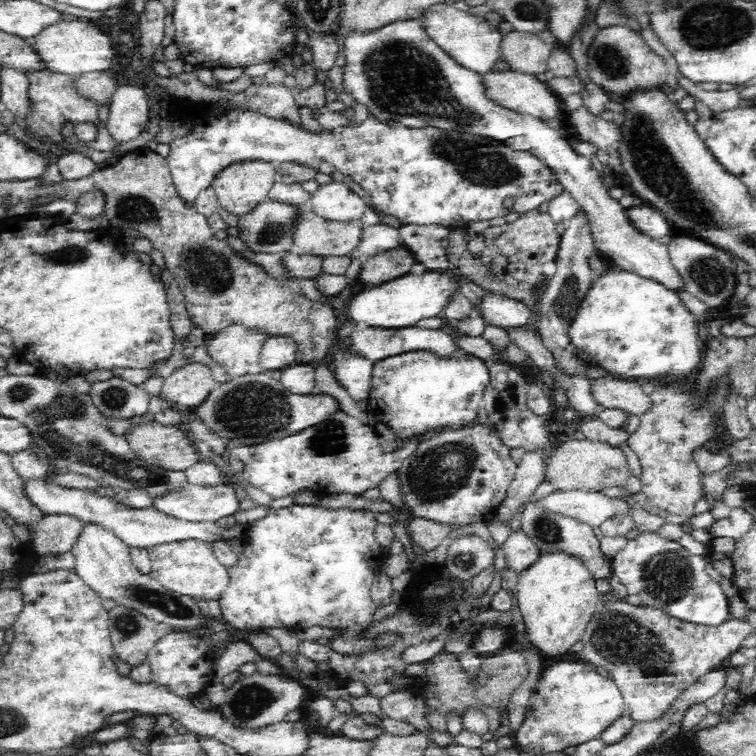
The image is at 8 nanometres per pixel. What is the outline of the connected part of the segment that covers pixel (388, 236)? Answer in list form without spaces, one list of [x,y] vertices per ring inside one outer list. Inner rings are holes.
[[[383,223],[377,225],[366,224],[361,244],[349,257],[351,259],[359,257],[363,262],[370,255],[398,247],[403,247],[403,243],[397,228]]]

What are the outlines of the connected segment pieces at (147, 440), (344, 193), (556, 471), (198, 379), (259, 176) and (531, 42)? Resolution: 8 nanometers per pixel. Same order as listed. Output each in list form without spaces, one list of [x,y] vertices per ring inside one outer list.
[[[158,422],[138,426],[130,438],[130,448],[148,465],[164,470],[185,471],[200,462],[197,447],[179,426],[163,426]]]
[[[332,181],[311,194],[308,208],[326,220],[348,222],[363,218],[366,203],[346,184]]]
[[[568,440],[552,447],[544,468],[544,480],[556,491],[586,490],[601,492],[608,486],[627,486],[630,469],[626,455],[620,448],[592,440]]]
[[[194,362],[174,370],[164,379],[160,397],[171,407],[193,409],[205,402],[218,384],[208,366]]]
[[[236,162],[218,173],[211,188],[226,212],[241,217],[252,212],[268,197],[275,168],[268,162]]]
[[[511,30],[500,40],[502,60],[516,72],[537,75],[548,69],[550,53],[554,47],[534,33]]]

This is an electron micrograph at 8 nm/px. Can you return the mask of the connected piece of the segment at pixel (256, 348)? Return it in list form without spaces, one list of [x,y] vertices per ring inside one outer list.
[[[230,325],[205,342],[210,358],[228,375],[228,380],[249,374],[259,362],[259,353],[268,335],[251,332],[244,326]]]

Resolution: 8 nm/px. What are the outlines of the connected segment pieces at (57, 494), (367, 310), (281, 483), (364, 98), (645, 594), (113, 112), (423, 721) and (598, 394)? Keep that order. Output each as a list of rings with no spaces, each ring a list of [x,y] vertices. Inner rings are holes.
[[[43,478],[24,480],[25,496],[29,498],[33,506],[38,507],[44,515],[61,514],[70,515],[85,523],[94,523],[110,529],[120,540],[130,548],[148,548],[161,544],[168,544],[188,539],[198,539],[206,542],[221,538],[224,529],[219,522],[188,522],[174,516],[168,516],[158,512],[153,507],[146,510],[133,509],[113,498],[99,496],[94,491],[63,488]]]
[[[436,271],[406,276],[364,288],[346,306],[346,318],[354,324],[374,329],[403,329],[414,326],[422,318],[432,318],[442,312],[454,292],[459,292],[452,275]]]
[[[342,410],[334,413],[326,421],[307,427],[282,441],[235,446],[228,458],[232,472],[272,499],[288,497],[303,489],[311,491],[318,498],[330,494],[362,496],[362,492],[375,488],[390,474],[398,473],[408,456],[406,450],[414,450],[416,446],[414,440],[408,439],[406,448],[384,452],[374,428],[362,424],[358,418],[348,416]]]
[[[406,20],[394,22],[390,26],[373,30],[372,33],[350,33],[342,42],[343,55],[346,64],[343,66],[343,92],[352,97],[357,103],[367,106],[370,116],[376,117],[380,122],[388,123],[389,120],[402,122],[404,126],[438,126],[442,130],[461,130],[470,134],[480,134],[503,142],[512,150],[530,152],[534,157],[542,160],[563,186],[580,205],[580,212],[586,215],[586,222],[590,225],[590,234],[594,239],[597,252],[604,252],[612,258],[612,267],[627,270],[642,278],[652,278],[661,282],[670,290],[683,290],[682,277],[670,262],[665,241],[656,241],[650,235],[638,230],[629,219],[627,210],[623,208],[618,199],[610,197],[610,185],[601,177],[601,171],[594,167],[592,160],[585,158],[574,150],[572,143],[567,138],[566,131],[555,130],[548,127],[544,120],[532,115],[515,113],[491,101],[482,90],[482,83],[478,73],[460,66],[448,54],[442,52],[430,37],[426,36],[423,22],[420,20]]]
[[[639,532],[636,538],[629,540],[626,546],[611,560],[613,573],[627,588],[628,594],[636,594],[642,606],[666,611],[666,614],[679,621],[696,625],[720,626],[732,618],[730,614],[730,598],[724,595],[720,585],[706,573],[708,557],[690,554],[678,541],[666,540],[656,532]]]
[[[136,84],[118,86],[109,106],[108,123],[105,124],[116,142],[114,152],[134,140],[149,122],[150,97],[148,88]]]
[[[396,690],[384,697],[380,697],[380,704],[384,716],[394,718],[398,722],[408,722],[418,731],[428,734],[432,742],[445,747],[452,744],[453,736],[446,732],[435,731],[426,718],[426,703],[422,696],[410,690]]]
[[[613,378],[591,380],[591,392],[594,401],[602,408],[620,408],[629,415],[641,416],[651,406],[651,401],[639,382]]]

